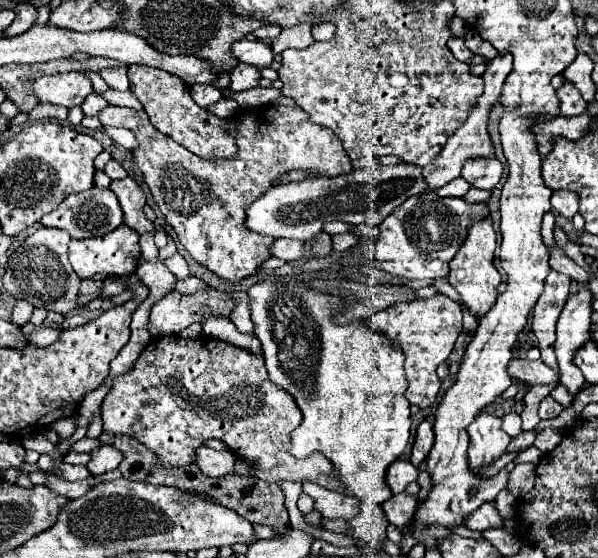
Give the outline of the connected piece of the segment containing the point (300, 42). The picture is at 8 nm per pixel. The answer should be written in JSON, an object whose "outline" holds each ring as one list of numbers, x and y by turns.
{"outline":[[297,24,291,28,283,28,277,38,271,40,271,50,275,56,279,56,287,48,307,48,315,40,311,36,311,26,309,24]]}

